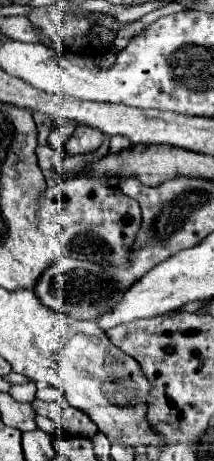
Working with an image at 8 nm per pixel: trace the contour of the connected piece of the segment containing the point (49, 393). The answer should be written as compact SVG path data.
M50 386L38 390L38 392L36 392L36 398L40 398L40 400L48 400L48 402L62 402L62 400L64 400L62 392L56 390L56 388L50 388Z

